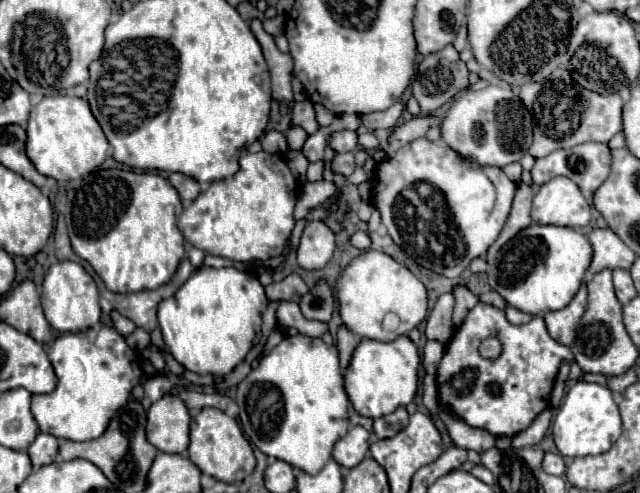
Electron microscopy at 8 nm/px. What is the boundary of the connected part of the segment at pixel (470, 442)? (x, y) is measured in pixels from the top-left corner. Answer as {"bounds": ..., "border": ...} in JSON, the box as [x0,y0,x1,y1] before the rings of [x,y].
{"bounds":[440,409,496,453],"border":[[[440,409],[440,417],[452,437],[452,443],[456,447],[462,447],[462,449],[474,449],[478,453],[494,447],[494,441],[496,437],[490,435],[488,431],[482,431],[482,429],[472,429],[468,427],[464,421],[460,421],[456,415],[448,413],[446,409]]]}

